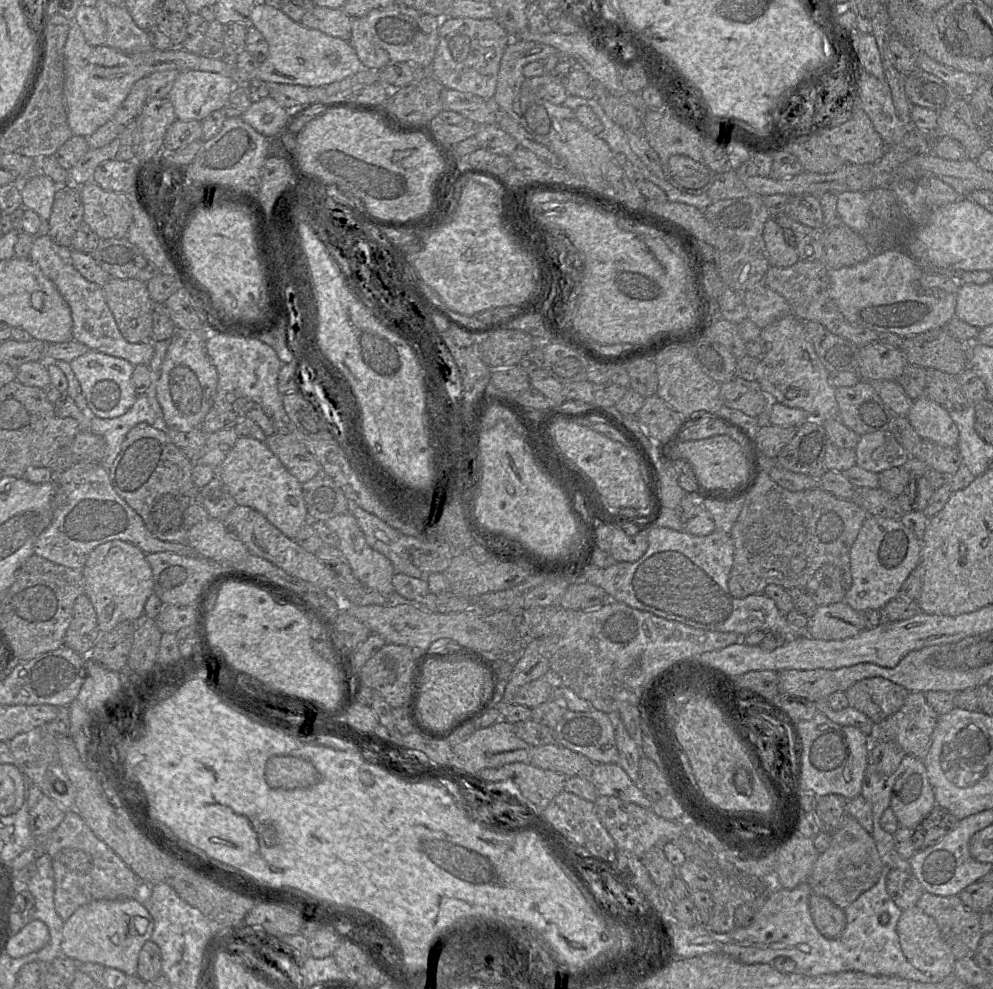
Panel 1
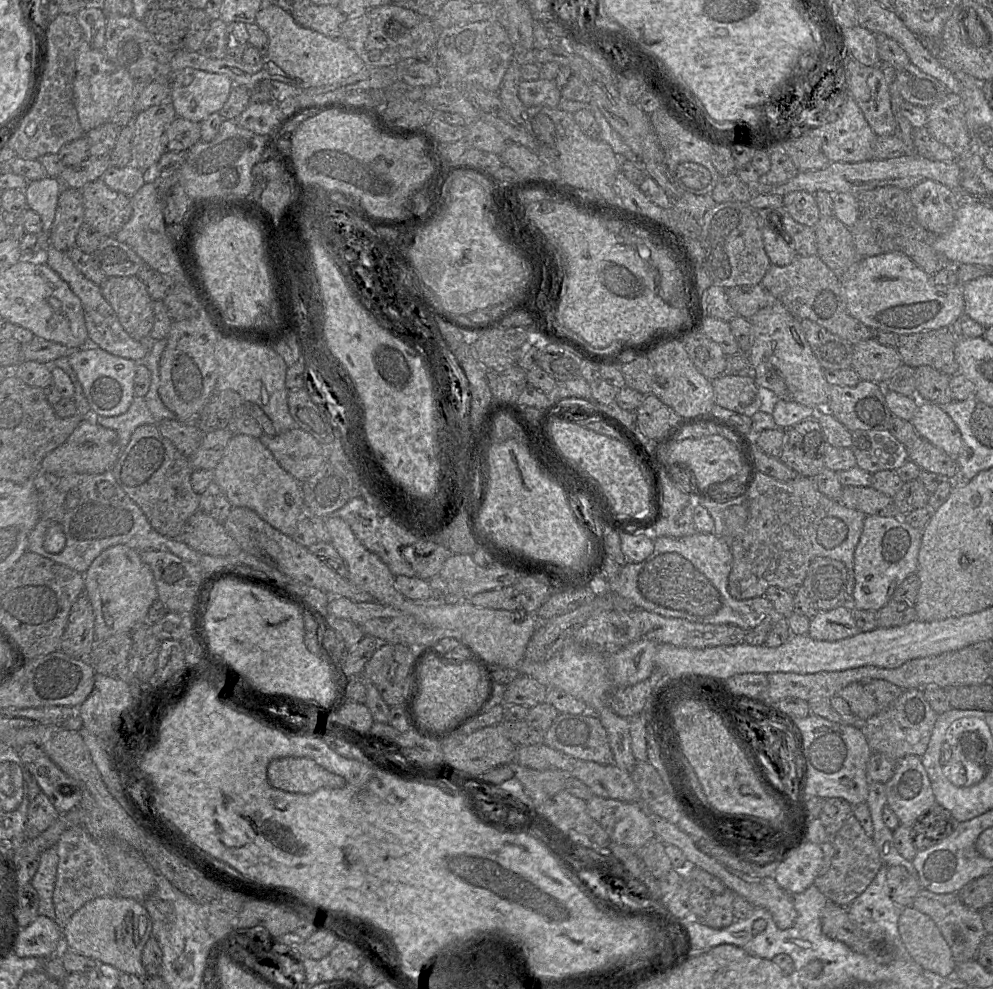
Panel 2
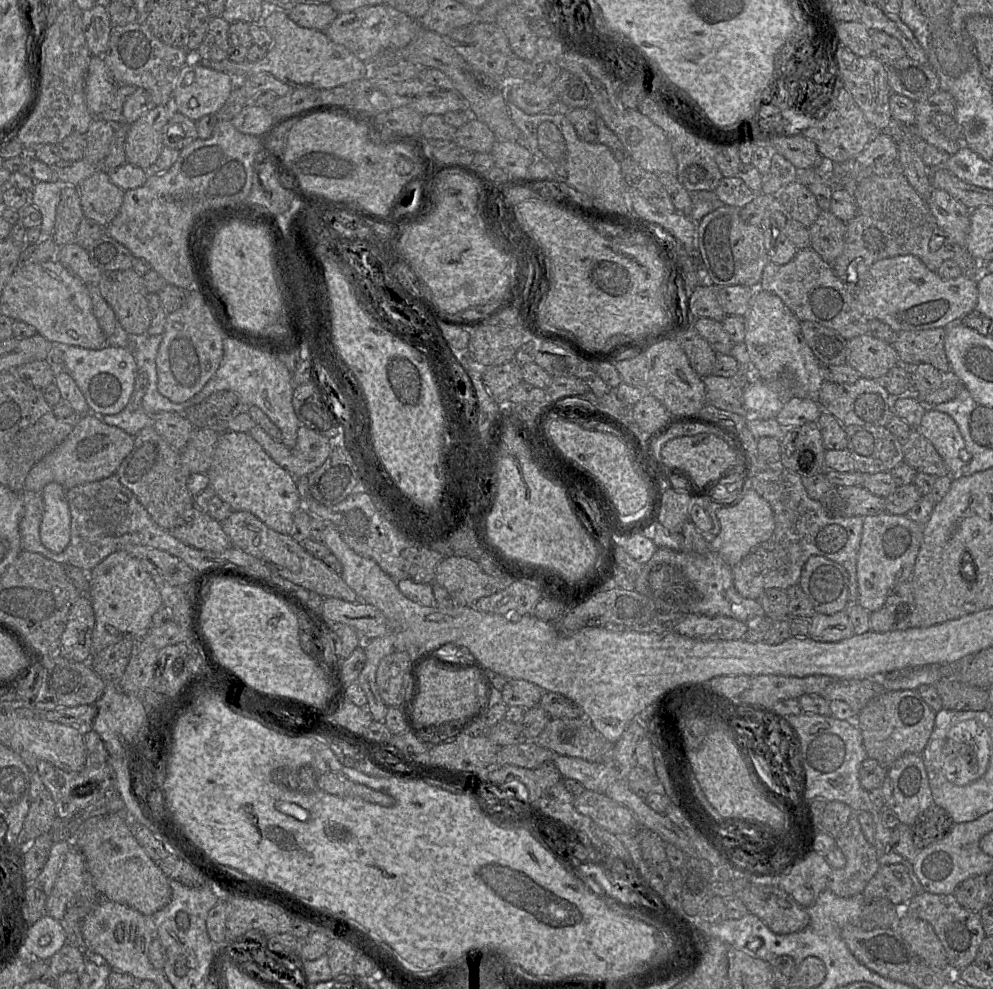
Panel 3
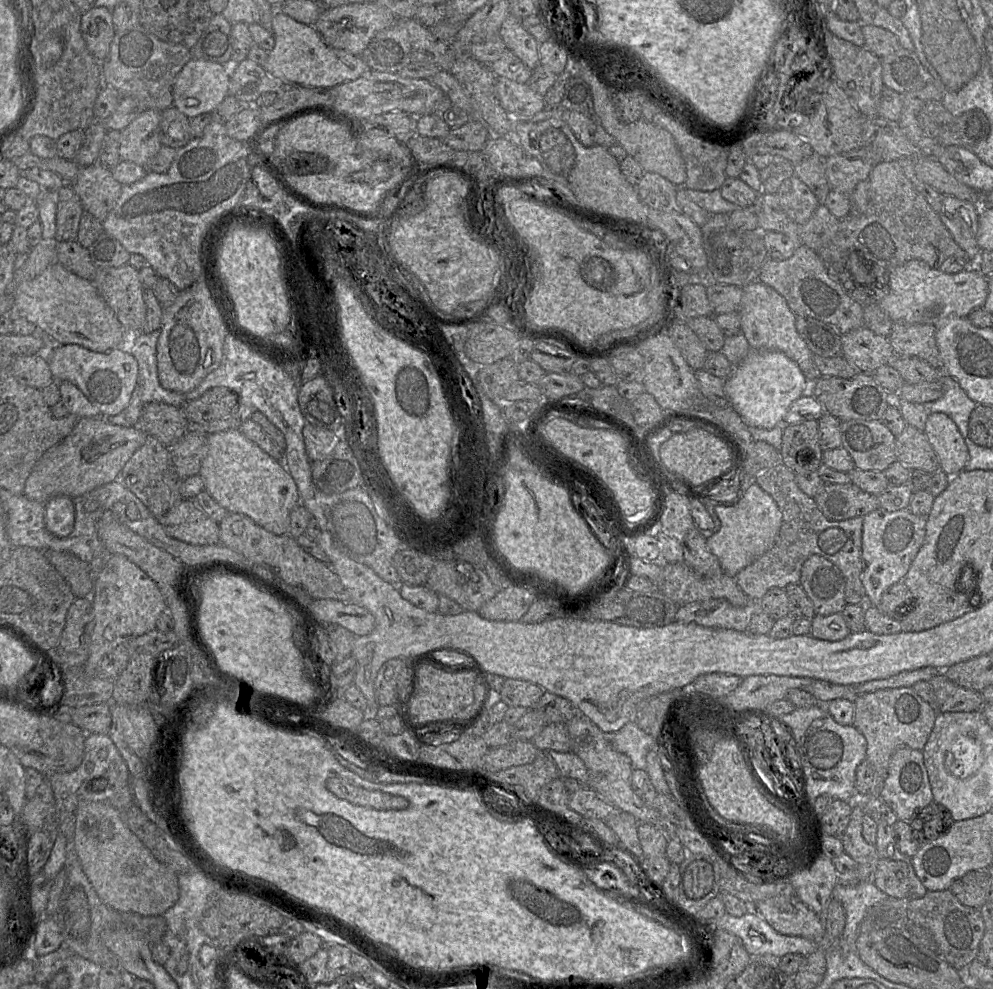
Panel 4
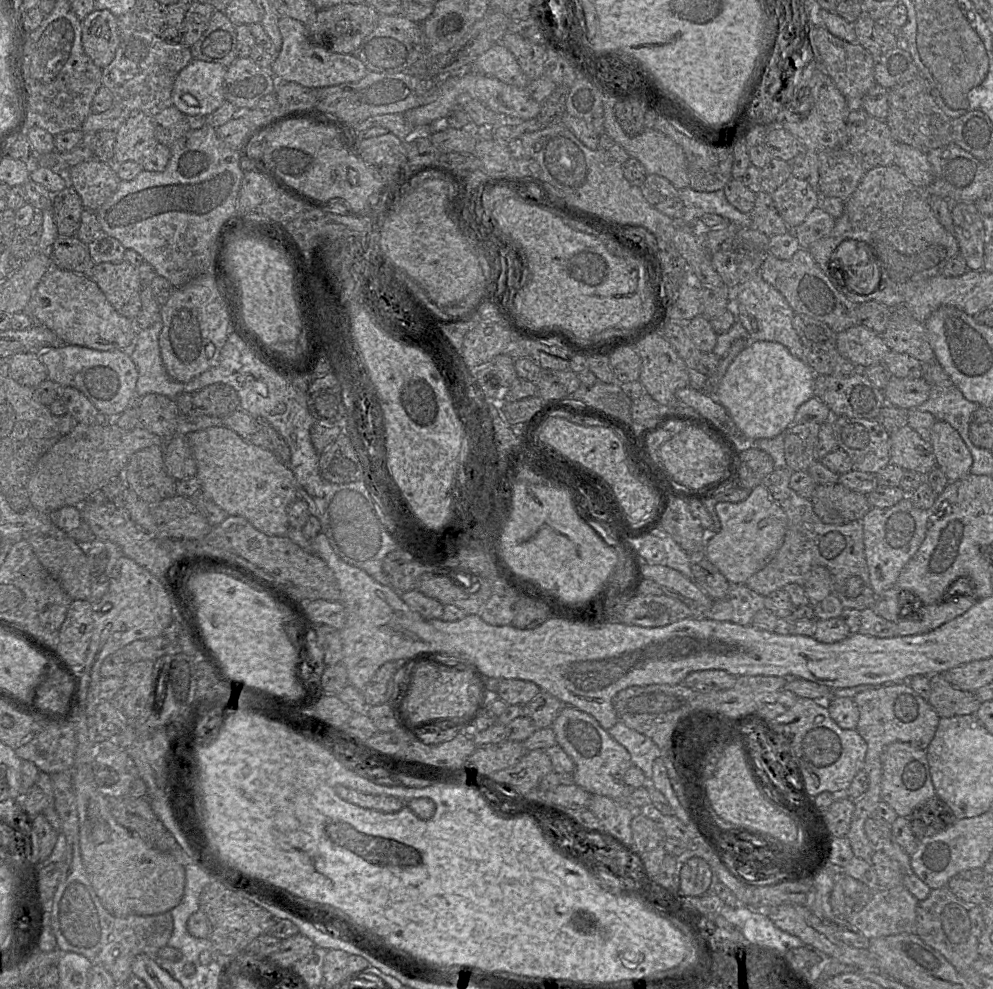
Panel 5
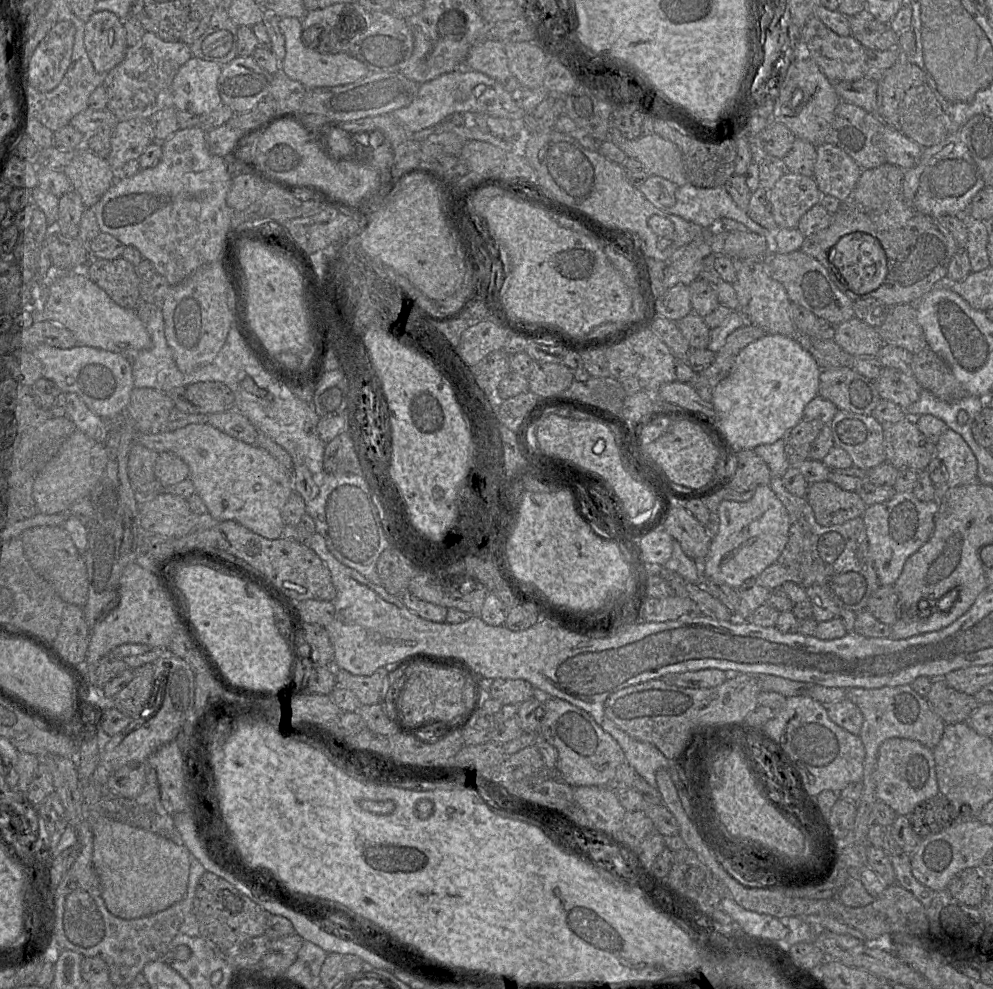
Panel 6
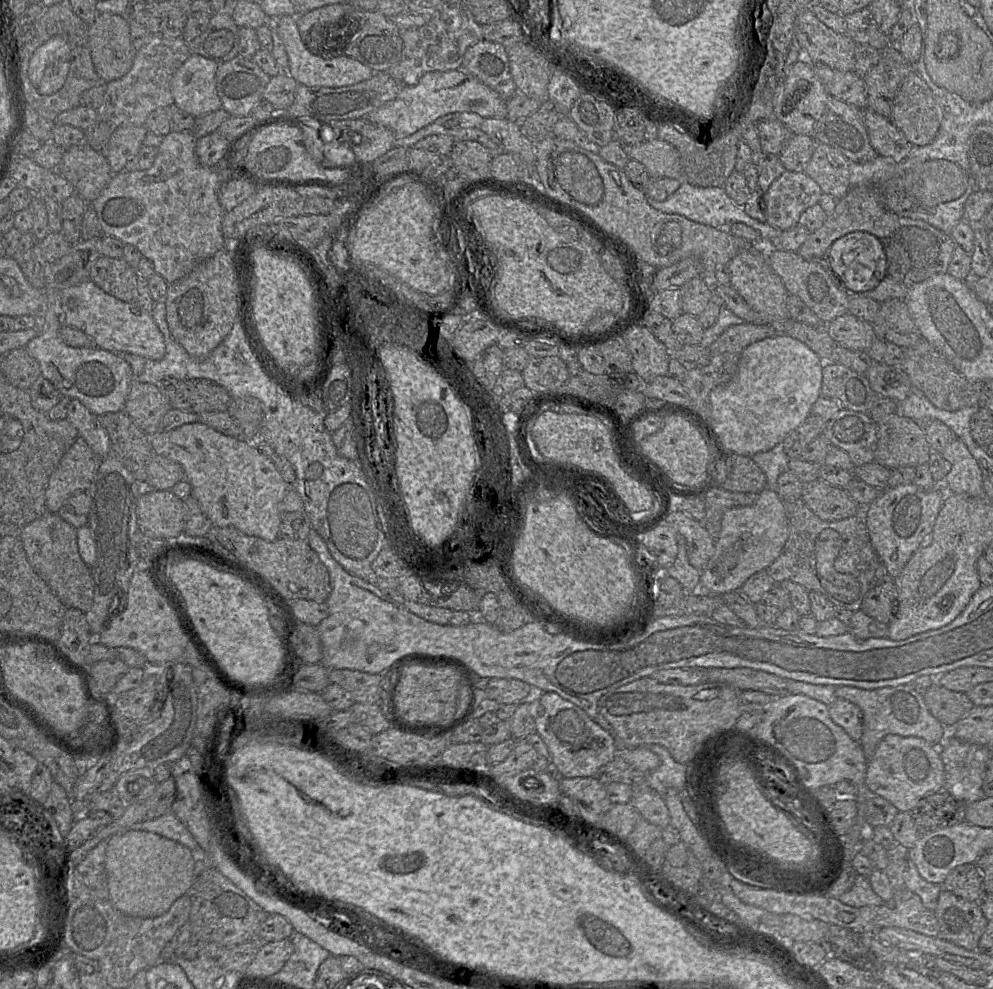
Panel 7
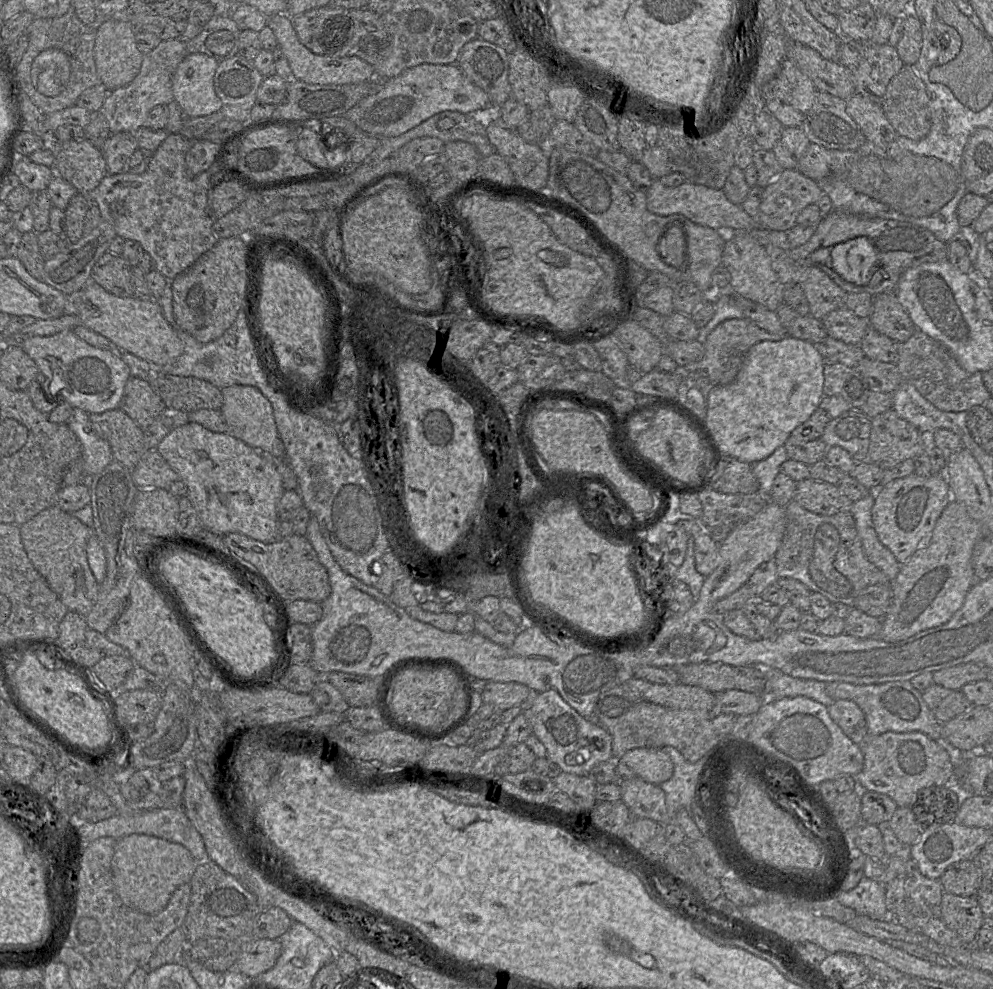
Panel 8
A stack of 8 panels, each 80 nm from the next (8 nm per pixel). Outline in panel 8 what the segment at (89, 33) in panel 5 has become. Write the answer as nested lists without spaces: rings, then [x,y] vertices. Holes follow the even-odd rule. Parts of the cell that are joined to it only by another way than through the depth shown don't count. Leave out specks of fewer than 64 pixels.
[[[111,17],[95,29],[94,62],[101,83],[108,91],[126,86],[139,73],[143,56],[136,44],[135,28],[124,17]]]

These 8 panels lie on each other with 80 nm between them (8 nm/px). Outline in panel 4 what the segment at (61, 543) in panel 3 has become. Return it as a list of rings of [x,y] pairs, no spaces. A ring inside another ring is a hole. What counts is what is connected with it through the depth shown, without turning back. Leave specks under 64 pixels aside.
[[[59,495],[44,504],[44,520],[46,529],[53,535],[65,538],[74,528],[75,507],[73,499]]]

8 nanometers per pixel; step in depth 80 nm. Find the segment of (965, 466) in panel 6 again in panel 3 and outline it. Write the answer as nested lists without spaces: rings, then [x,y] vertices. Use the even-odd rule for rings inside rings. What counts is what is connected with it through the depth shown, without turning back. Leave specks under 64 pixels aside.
[[[927,408],[914,430],[932,443],[948,468],[948,475],[960,475],[967,462],[967,451],[958,425],[950,415]]]

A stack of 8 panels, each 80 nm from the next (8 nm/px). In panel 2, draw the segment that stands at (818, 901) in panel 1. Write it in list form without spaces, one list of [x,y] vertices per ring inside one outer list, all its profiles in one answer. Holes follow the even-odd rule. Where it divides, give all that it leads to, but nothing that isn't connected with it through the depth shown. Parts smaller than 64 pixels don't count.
[[[828,900],[821,912],[821,927],[827,937],[845,943],[879,964],[889,964],[896,957],[892,939],[884,932],[863,932],[849,919],[847,907]]]

